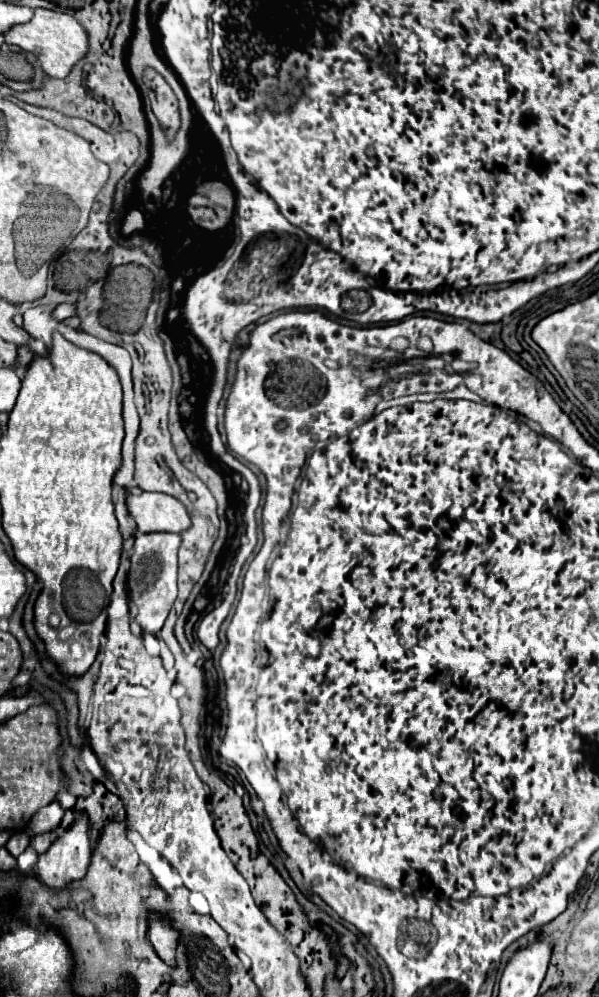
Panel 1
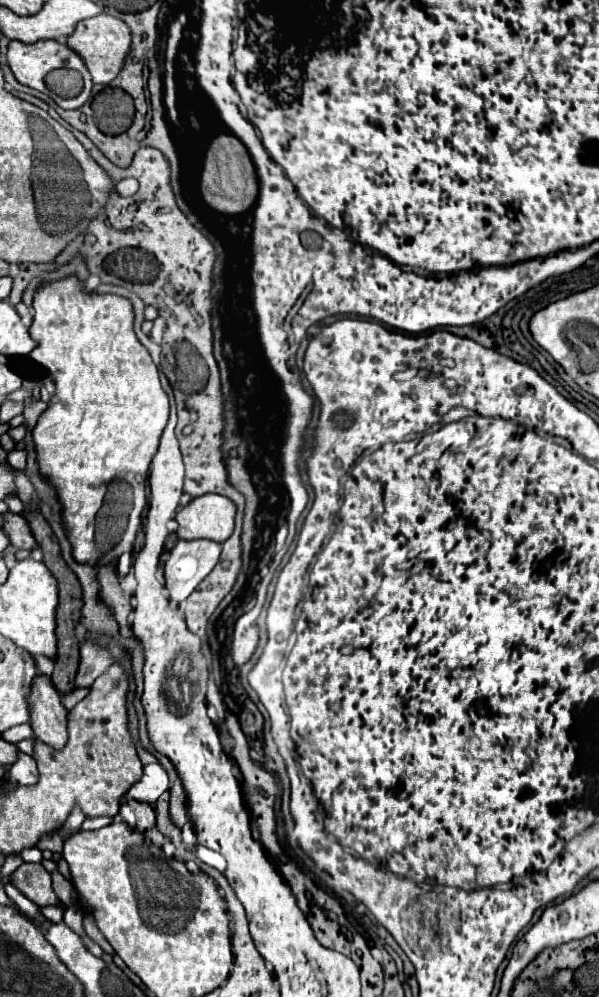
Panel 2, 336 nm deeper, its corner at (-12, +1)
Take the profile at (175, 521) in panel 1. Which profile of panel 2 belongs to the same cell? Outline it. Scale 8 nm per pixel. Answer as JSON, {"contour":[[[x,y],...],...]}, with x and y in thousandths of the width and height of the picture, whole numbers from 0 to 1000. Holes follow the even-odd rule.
{"contour":[[[344,494],[294,515],[297,541],[351,541],[374,545],[391,533],[394,509],[381,498]]]}

